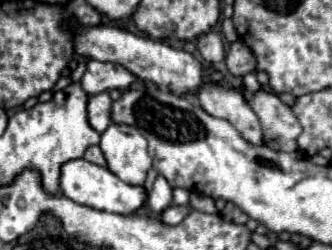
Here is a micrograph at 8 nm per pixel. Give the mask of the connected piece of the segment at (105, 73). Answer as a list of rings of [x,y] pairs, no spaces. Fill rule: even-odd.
[[[90,59],[80,79],[80,85],[88,95],[96,95],[110,89],[128,89],[132,81],[134,81],[134,75],[128,73],[128,69],[124,69],[122,65]]]

